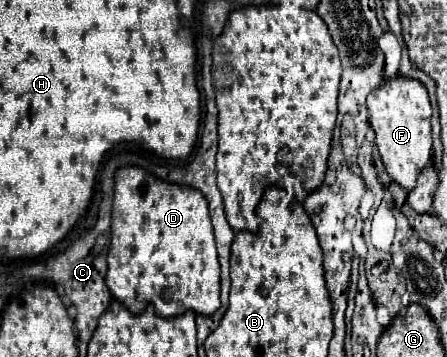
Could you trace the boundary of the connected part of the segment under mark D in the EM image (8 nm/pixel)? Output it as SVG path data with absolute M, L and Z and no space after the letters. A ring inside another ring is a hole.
M121 166L113 182L113 214L111 214L111 246L107 254L105 284L111 294L133 314L147 304L155 306L161 316L177 316L185 310L213 314L219 302L219 262L209 220L209 206L203 194L191 186L169 184L151 176L139 166Z

